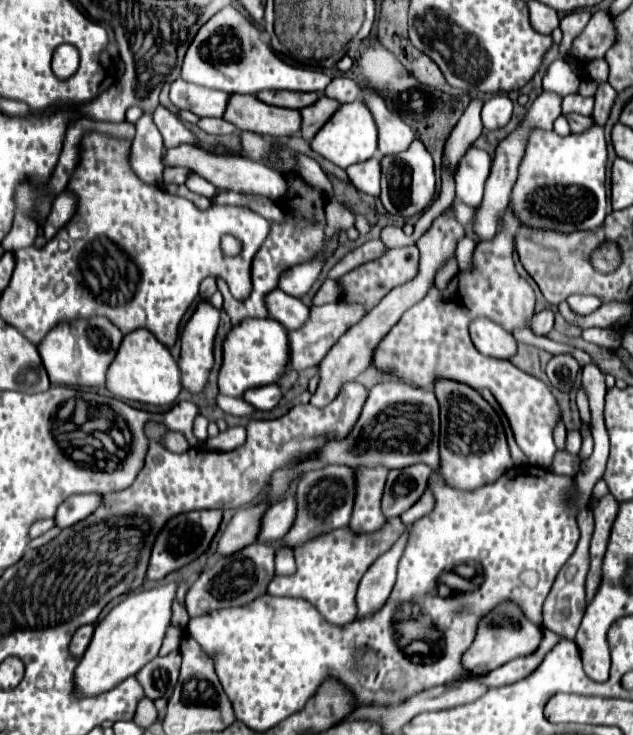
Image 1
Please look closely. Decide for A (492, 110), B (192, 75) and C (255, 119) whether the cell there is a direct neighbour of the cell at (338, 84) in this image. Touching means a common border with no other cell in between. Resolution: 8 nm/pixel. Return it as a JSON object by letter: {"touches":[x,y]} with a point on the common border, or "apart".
{"A":"apart","B":{"touches":[326,86]},"C":"apart"}

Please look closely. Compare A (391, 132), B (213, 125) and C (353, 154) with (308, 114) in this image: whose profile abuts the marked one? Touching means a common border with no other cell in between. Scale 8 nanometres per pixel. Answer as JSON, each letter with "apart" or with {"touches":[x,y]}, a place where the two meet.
{"A":"apart","B":"apart","C":{"touches":[325,123]}}

